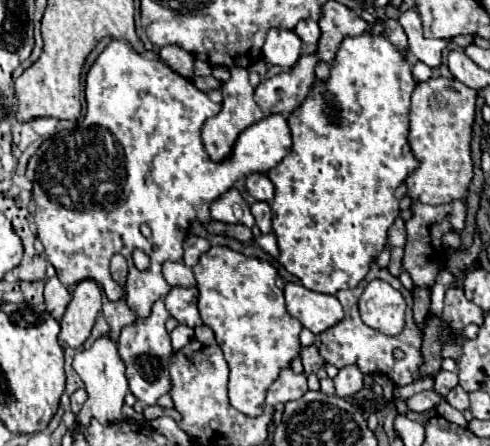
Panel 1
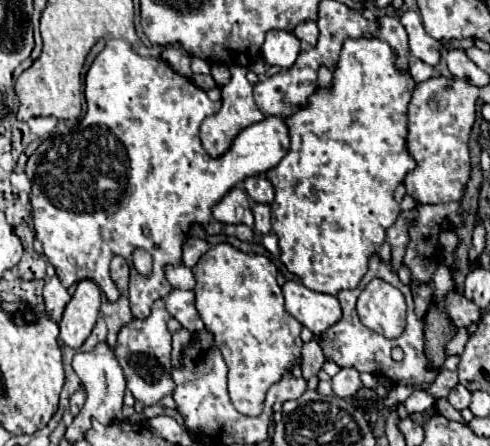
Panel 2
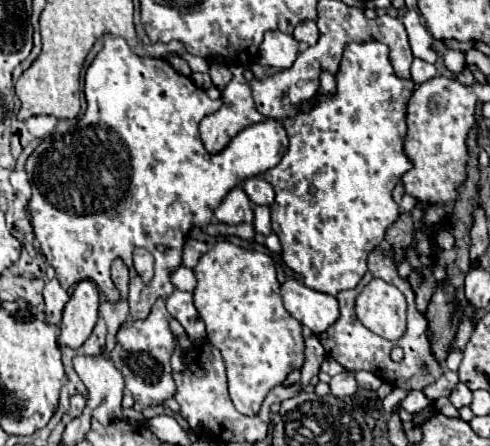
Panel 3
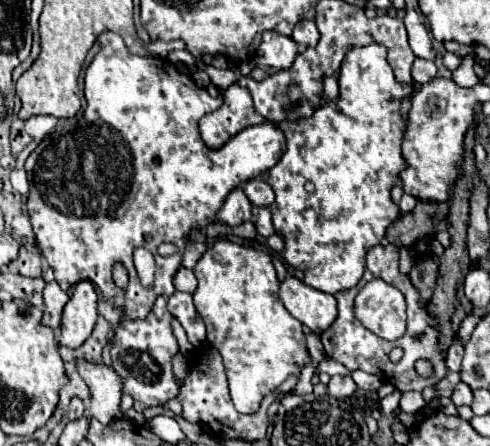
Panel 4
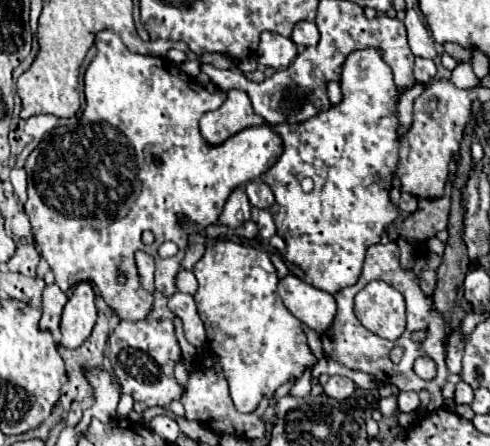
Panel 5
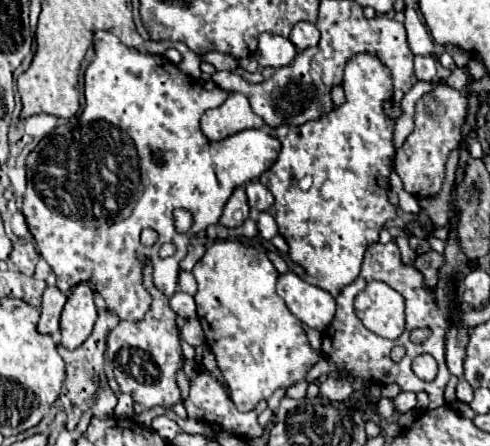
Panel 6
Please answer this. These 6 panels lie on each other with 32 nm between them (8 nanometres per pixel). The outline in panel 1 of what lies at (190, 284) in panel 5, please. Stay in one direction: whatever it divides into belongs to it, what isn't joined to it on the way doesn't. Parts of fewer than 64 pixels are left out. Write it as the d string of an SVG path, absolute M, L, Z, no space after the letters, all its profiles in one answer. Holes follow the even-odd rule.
M166 262L164 264L164 278L168 280L170 286L194 286L194 274L188 266L182 262Z

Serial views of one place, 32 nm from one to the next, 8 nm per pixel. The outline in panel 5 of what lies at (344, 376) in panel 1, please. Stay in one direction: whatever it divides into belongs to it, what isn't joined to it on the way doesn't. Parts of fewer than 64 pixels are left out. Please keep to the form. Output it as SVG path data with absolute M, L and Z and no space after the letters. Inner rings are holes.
M330 376L330 380L324 384L324 392L336 400L348 398L354 390L356 390L356 384L344 376Z

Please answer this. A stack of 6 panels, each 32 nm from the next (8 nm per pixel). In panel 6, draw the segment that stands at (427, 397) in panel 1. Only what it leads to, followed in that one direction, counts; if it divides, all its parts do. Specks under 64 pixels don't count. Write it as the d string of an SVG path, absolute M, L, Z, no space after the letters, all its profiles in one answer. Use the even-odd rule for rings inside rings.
M400 392L396 398L394 398L394 404L396 404L396 410L398 412L410 412L416 408L416 394L414 392Z

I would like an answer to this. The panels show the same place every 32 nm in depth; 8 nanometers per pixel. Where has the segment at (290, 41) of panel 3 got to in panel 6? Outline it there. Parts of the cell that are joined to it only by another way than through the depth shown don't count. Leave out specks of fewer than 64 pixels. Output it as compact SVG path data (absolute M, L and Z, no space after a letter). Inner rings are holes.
M264 32L260 36L258 50L254 52L260 66L272 66L272 68L288 66L296 58L296 54L298 54L298 50L290 42L290 38L268 34L268 32Z

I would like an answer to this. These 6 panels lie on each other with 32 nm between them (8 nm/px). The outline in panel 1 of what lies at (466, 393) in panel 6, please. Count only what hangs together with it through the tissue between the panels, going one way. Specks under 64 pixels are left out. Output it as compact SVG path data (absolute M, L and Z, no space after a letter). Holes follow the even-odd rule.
M456 386L454 390L450 390L450 392L448 392L446 402L448 402L452 408L456 408L456 410L464 412L464 410L468 408L468 394L466 394L460 386Z

